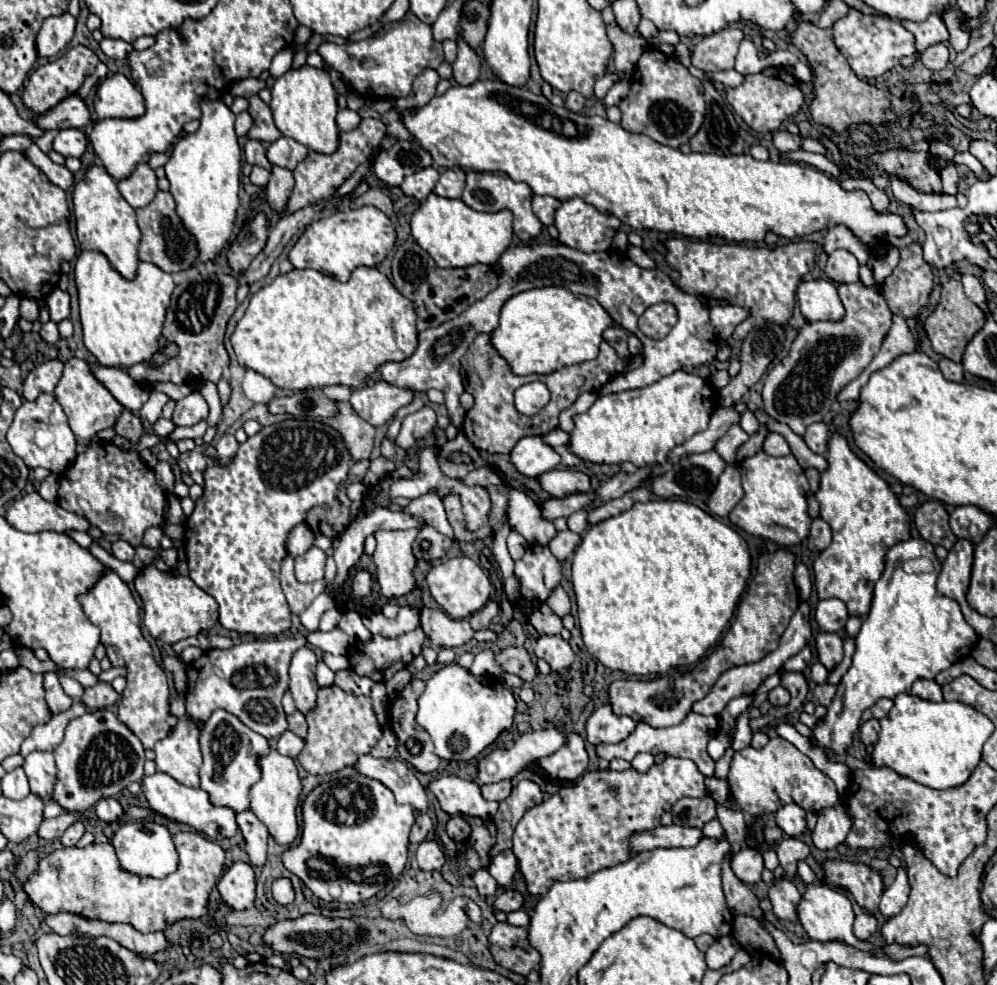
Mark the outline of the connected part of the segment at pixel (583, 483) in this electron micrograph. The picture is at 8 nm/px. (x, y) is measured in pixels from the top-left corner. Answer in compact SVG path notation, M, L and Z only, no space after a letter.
M555 468L555 470L541 474L539 484L553 498L563 498L569 494L591 490L591 482L589 482L587 474L575 472L575 470L565 470L565 468L563 470Z

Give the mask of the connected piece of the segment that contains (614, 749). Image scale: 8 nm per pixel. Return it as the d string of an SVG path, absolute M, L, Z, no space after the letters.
M689 712L685 716L685 720L677 726L671 728L653 728L645 722L641 722L637 726L637 730L633 734L629 734L629 738L625 738L623 742L617 744L597 744L595 752L599 758L605 760L613 760L613 758L623 758L623 760L633 760L639 752L651 752L651 754L659 754L665 752L667 756L679 756L679 758L689 758L697 764L697 768L701 770L701 774L705 776L713 776L715 772L715 762L709 758L707 754L707 742L719 732L719 722L715 716L701 716L695 712Z

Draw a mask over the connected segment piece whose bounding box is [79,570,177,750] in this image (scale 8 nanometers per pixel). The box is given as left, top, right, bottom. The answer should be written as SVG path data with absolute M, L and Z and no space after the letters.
M107 570L101 580L79 600L89 620L101 628L101 644L105 646L111 664L127 670L127 688L121 694L117 718L129 726L129 730L133 730L133 734L143 742L145 750L153 750L157 740L163 740L175 730L177 716L169 712L169 680L163 668L155 662L149 642L141 634L139 606L129 586L113 570Z

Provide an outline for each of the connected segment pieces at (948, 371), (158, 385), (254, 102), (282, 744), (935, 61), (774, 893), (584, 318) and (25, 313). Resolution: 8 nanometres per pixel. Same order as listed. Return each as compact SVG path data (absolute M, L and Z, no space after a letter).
M941 358L939 360L939 368L943 372L943 376L951 382L963 382L963 366L957 362L951 362L949 358Z
M154 382L149 385L151 389L167 394L171 399L178 401L189 395L195 389L188 384L175 385L171 382Z
M259 96L249 98L249 112L253 116L253 126L247 134L249 138L255 138L259 142L275 142L283 136L273 122L273 112Z
M285 732L285 734L281 734L279 736L279 742L277 742L277 752L279 754L283 754L283 756L289 756L289 758L297 758L299 756L299 752L303 750L303 746L305 746L305 742L299 738L299 736L295 736L293 732Z
M933 44L921 52L921 60L929 70L943 70L949 64L949 50L945 44Z
M779 878L769 886L769 900L773 904L773 912L779 920L797 922L797 904L801 900L801 892L789 878Z
M561 286L533 288L505 302L491 342L515 374L549 374L563 366L597 358L603 330L613 324L609 312L595 298L573 294Z
M23 298L23 300L21 300L21 316L33 322L33 320L39 316L39 306L37 306L37 302Z

